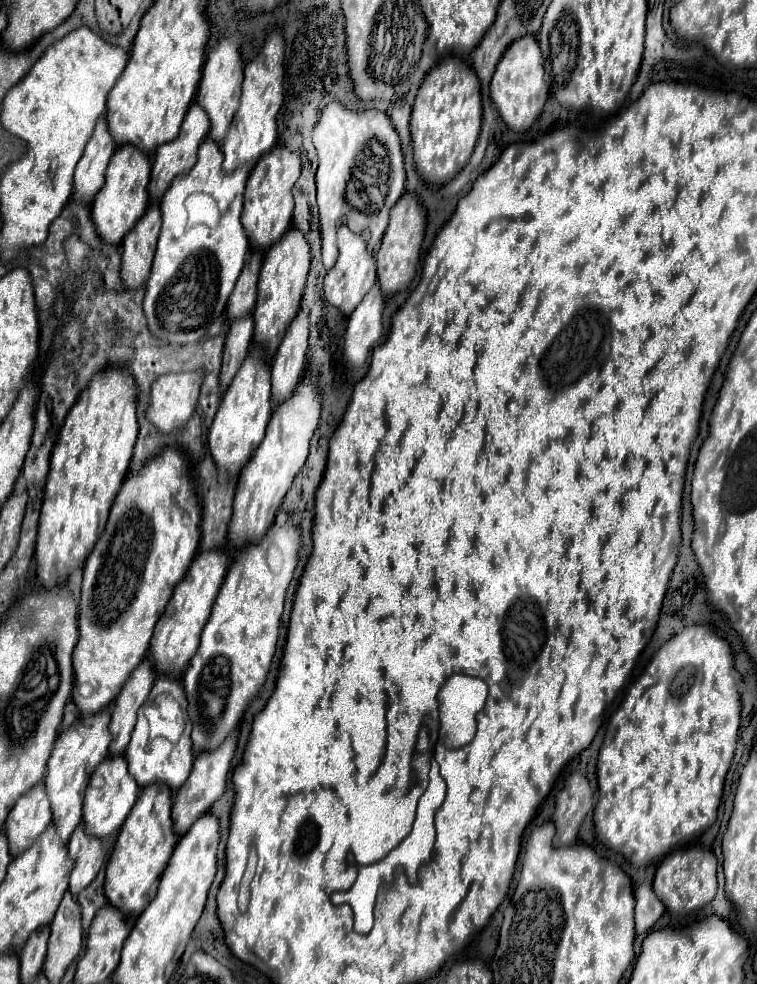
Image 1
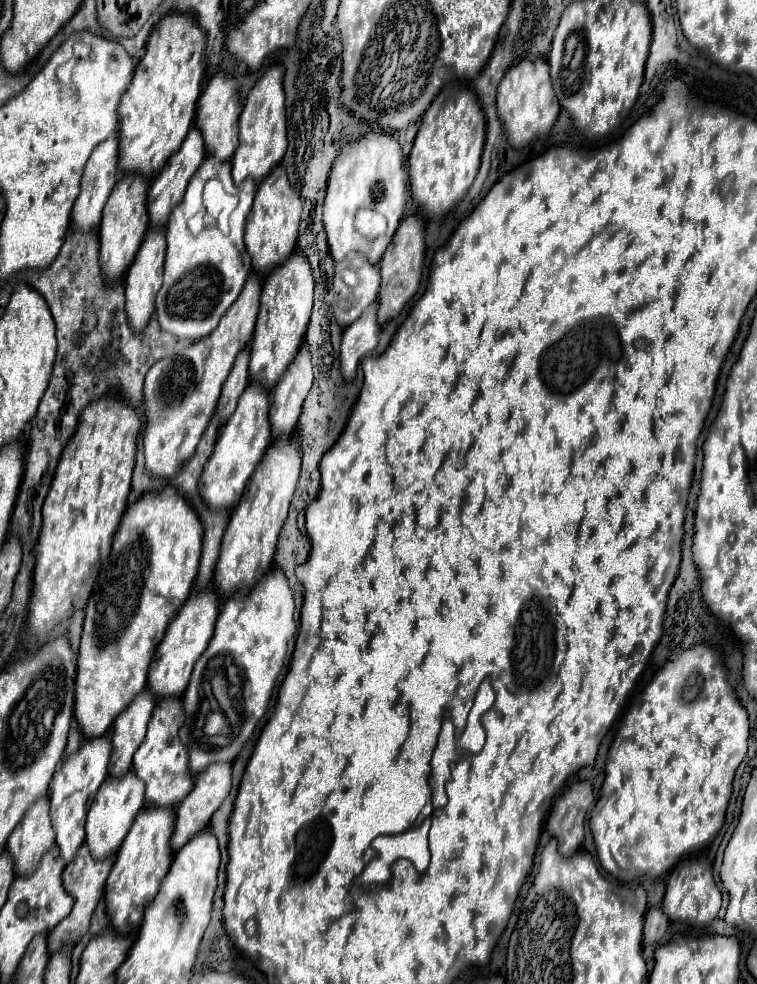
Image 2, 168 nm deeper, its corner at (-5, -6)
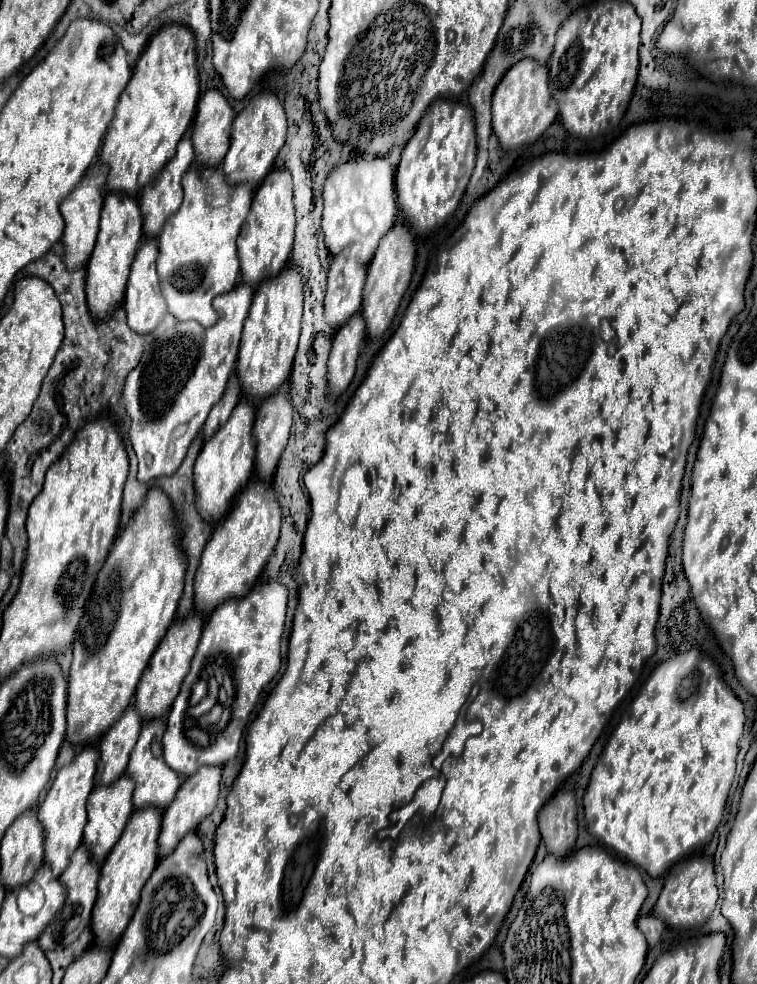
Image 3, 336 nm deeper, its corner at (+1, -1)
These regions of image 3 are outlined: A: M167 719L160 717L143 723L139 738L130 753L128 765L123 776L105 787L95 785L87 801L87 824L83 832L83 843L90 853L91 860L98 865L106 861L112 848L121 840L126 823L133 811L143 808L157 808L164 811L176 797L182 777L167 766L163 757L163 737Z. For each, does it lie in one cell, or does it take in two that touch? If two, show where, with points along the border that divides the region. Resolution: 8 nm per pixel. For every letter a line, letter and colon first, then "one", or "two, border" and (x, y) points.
A: two, border (125, 772), (134, 783), (132, 804), (135, 809)

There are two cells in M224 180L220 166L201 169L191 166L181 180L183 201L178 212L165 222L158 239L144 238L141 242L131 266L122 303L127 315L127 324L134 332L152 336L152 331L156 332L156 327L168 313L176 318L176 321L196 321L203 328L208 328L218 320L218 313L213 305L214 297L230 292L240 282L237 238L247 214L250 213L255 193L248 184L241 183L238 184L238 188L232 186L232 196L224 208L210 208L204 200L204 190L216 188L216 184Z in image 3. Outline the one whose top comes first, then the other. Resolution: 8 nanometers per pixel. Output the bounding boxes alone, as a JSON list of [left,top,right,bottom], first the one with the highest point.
[[157,166,255,328],[123,239,169,336]]

